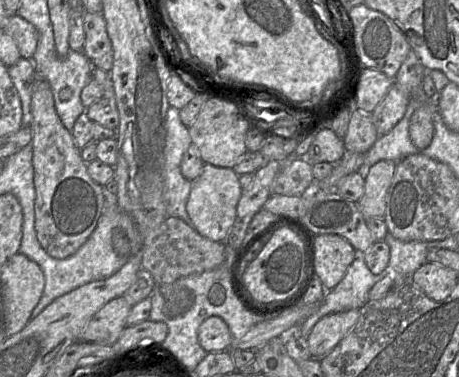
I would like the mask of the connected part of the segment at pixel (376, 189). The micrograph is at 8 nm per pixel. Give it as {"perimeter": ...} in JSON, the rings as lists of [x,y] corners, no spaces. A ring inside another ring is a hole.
{"perimeter":[[[382,160],[373,165],[365,178],[365,190],[357,202],[361,213],[366,218],[384,218],[386,195],[395,174],[397,162]]]}

